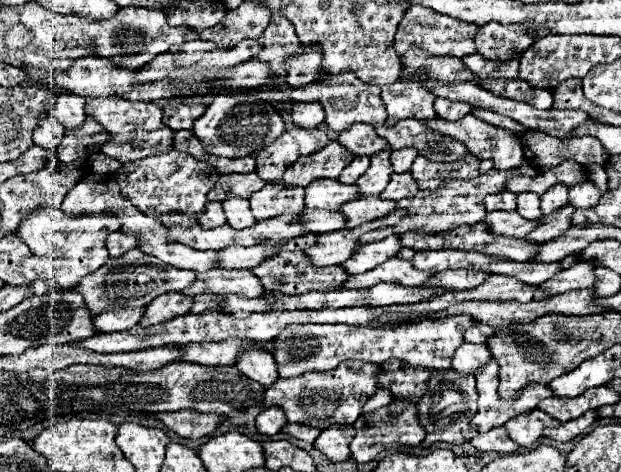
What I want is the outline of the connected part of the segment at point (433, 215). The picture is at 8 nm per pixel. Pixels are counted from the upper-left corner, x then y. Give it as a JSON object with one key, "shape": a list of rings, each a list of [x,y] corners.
{"shape":[[[523,164],[519,168],[513,168],[513,170],[489,170],[487,174],[481,174],[477,176],[475,180],[445,180],[443,182],[443,188],[437,190],[437,192],[429,192],[429,190],[423,190],[423,192],[417,192],[417,196],[411,196],[411,198],[403,198],[397,202],[397,208],[403,208],[407,210],[407,214],[401,218],[399,224],[395,226],[385,226],[385,228],[379,228],[379,230],[371,230],[369,234],[363,234],[361,238],[361,244],[367,244],[367,242],[377,242],[377,240],[383,240],[385,236],[401,236],[405,232],[427,232],[427,234],[437,234],[437,232],[449,232],[449,230],[455,230],[463,224],[471,226],[471,224],[477,224],[483,220],[485,216],[485,206],[483,206],[483,200],[487,194],[497,194],[497,192],[505,192],[505,184],[511,176],[537,176],[539,170],[535,170],[533,166],[529,164]]]}

